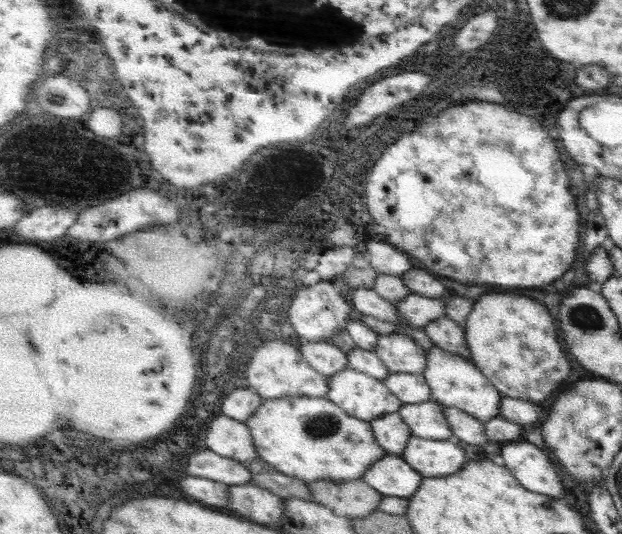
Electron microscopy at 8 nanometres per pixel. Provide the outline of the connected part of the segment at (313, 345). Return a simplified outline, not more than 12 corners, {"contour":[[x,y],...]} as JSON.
{"contour":[[329,341],[297,345],[301,357],[323,377],[347,367],[345,353]]}

